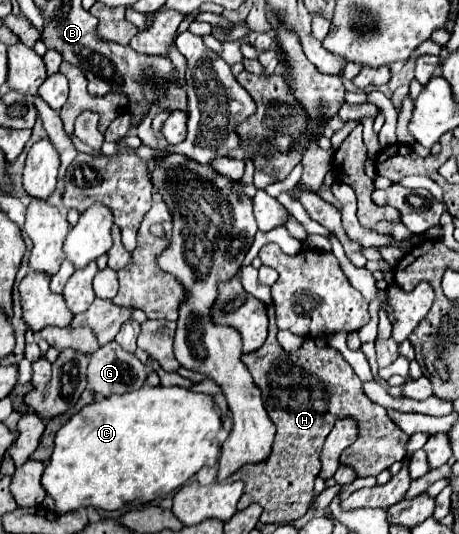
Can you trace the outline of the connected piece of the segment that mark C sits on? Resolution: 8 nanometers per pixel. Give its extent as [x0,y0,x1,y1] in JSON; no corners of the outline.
[41,387,221,515]

